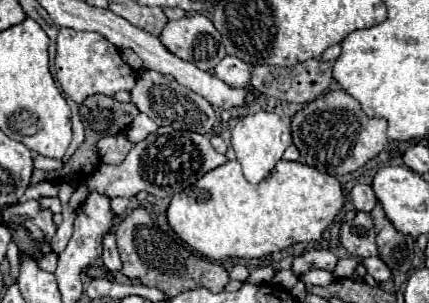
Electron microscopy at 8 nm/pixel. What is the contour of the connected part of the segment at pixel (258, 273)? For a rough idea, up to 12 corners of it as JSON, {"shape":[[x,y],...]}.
{"shape":[[275,267],[251,271],[247,281],[253,285],[271,283]]}

